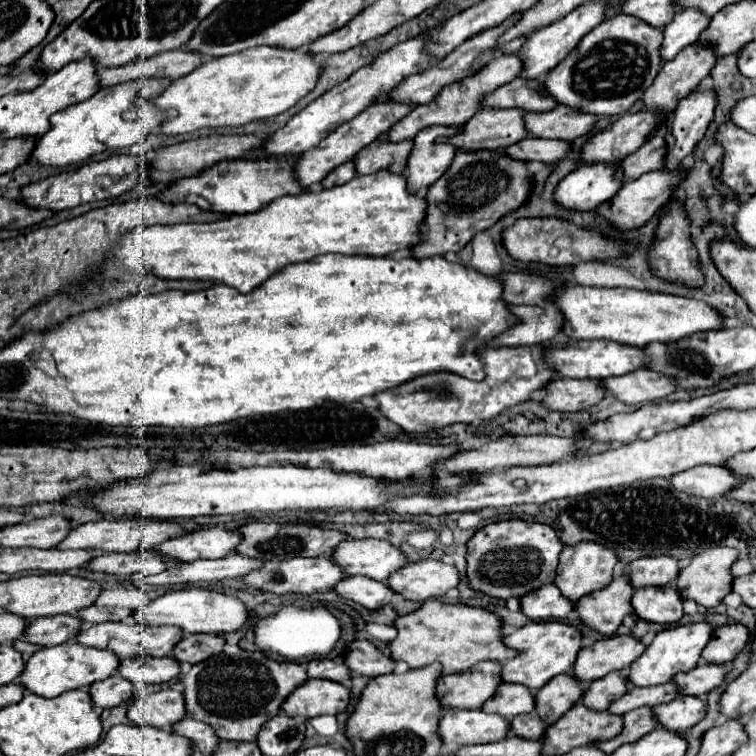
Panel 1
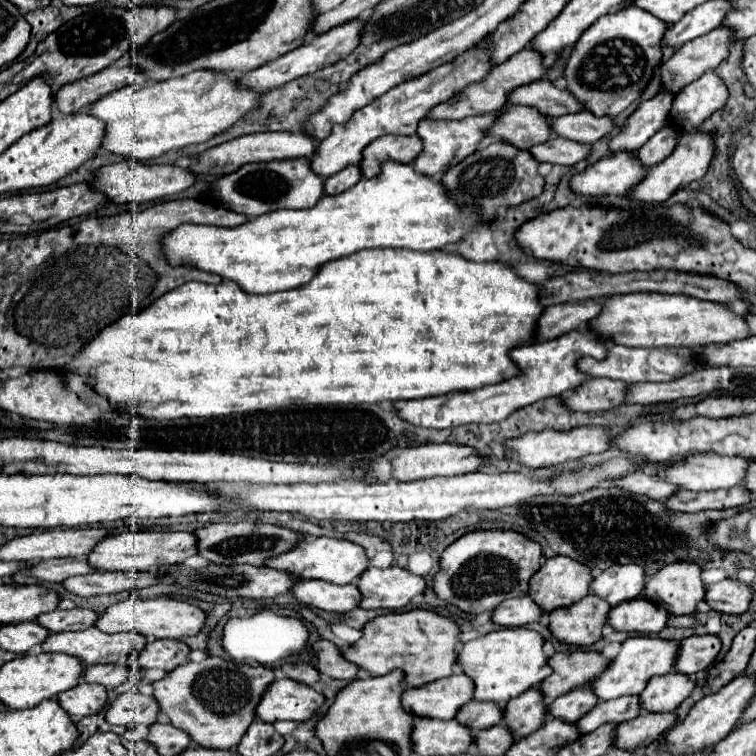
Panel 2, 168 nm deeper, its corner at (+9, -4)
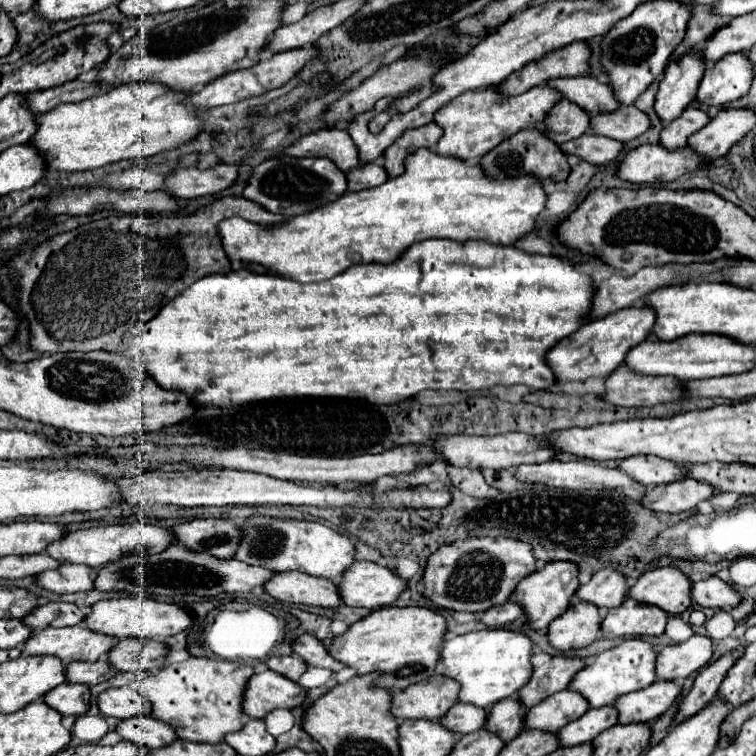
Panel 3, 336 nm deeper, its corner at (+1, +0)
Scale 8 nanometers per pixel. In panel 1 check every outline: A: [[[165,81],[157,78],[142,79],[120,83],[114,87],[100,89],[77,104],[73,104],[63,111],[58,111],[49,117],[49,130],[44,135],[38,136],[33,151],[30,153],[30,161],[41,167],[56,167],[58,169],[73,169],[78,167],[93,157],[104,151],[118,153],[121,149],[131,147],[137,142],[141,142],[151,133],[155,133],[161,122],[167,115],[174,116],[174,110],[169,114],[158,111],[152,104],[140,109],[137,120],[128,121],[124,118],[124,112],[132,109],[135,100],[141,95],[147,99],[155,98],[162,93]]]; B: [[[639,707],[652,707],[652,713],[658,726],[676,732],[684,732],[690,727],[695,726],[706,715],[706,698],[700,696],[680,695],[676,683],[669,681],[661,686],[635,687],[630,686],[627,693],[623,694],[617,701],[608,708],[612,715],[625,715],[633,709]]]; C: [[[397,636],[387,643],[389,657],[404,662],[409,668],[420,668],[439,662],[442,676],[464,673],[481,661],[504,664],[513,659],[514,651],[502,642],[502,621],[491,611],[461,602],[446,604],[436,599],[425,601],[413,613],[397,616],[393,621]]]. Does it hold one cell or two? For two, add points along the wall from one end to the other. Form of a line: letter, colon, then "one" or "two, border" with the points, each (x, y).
A: one
B: two, border (680, 695), (677, 695), (669, 702), (664, 702), (652, 708)
C: one

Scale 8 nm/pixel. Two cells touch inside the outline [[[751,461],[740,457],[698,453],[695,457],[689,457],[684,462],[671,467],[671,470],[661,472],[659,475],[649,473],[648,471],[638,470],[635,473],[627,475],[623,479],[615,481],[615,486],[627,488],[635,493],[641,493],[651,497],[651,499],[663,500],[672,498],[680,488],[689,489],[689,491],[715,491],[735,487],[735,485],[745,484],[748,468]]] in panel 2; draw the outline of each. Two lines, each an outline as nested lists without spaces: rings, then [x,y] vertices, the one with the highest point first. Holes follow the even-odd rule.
[[[698,453],[659,474],[689,491],[715,491],[745,484],[751,461],[740,457]]]
[[[638,470],[623,479],[615,481],[615,486],[627,488],[635,493],[641,493],[651,499],[663,500],[672,498],[682,488],[663,477],[648,471]]]

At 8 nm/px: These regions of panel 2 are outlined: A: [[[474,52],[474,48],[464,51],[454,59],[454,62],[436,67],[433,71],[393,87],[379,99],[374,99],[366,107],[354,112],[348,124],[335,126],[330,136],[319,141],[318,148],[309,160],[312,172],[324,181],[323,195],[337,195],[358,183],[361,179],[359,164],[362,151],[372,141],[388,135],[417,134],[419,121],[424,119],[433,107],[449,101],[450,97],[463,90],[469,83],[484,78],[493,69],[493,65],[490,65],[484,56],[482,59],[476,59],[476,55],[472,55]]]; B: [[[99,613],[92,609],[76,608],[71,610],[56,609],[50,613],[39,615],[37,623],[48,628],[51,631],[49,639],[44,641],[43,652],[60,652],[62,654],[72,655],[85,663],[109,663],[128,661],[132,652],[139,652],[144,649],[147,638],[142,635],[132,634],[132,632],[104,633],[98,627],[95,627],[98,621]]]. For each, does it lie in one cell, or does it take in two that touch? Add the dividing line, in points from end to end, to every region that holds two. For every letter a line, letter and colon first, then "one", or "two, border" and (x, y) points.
A: two, border (358, 164), (349, 164), (323, 179)
B: two, border (94, 626), (79, 630), (51, 633)

